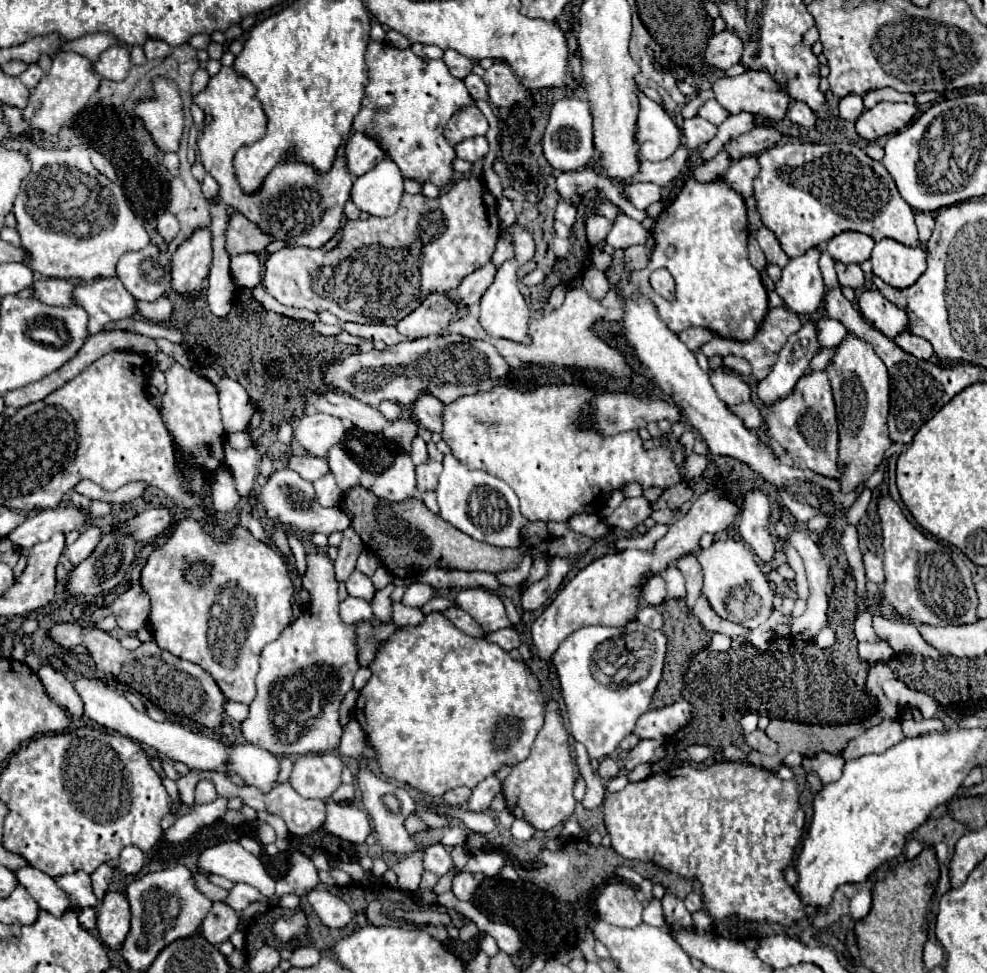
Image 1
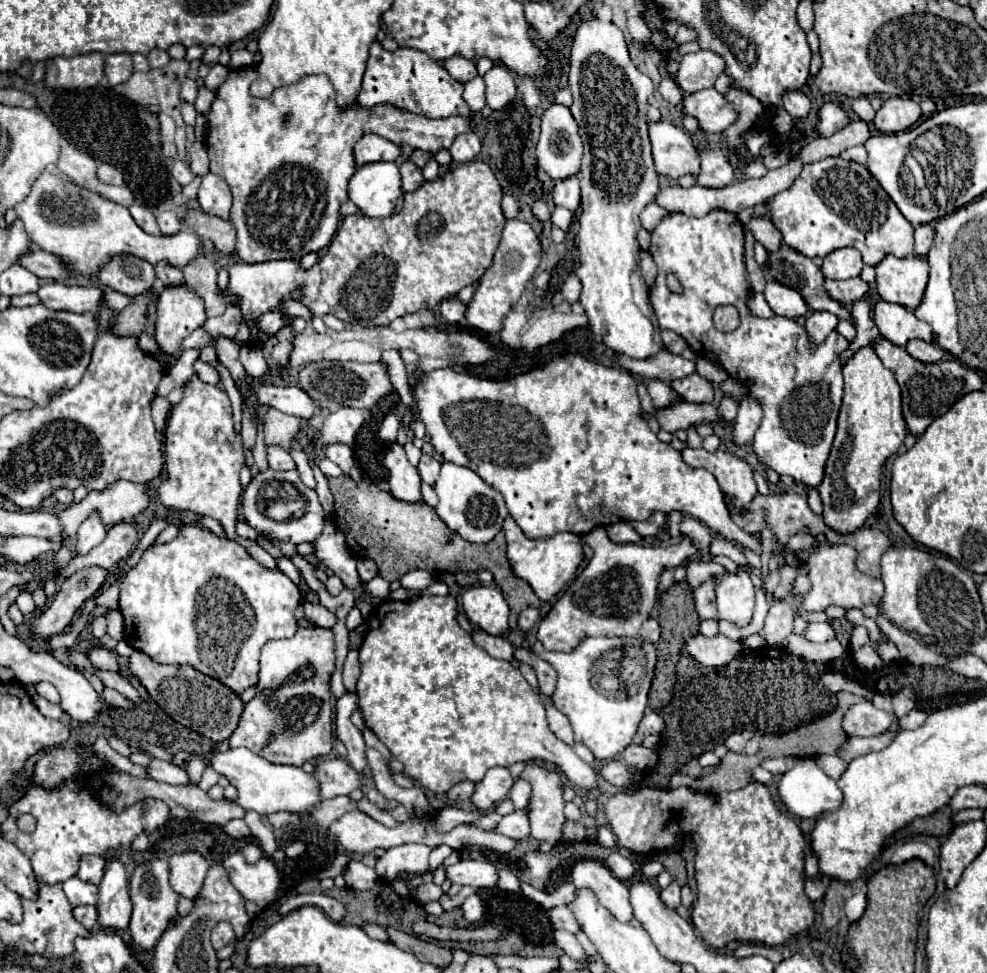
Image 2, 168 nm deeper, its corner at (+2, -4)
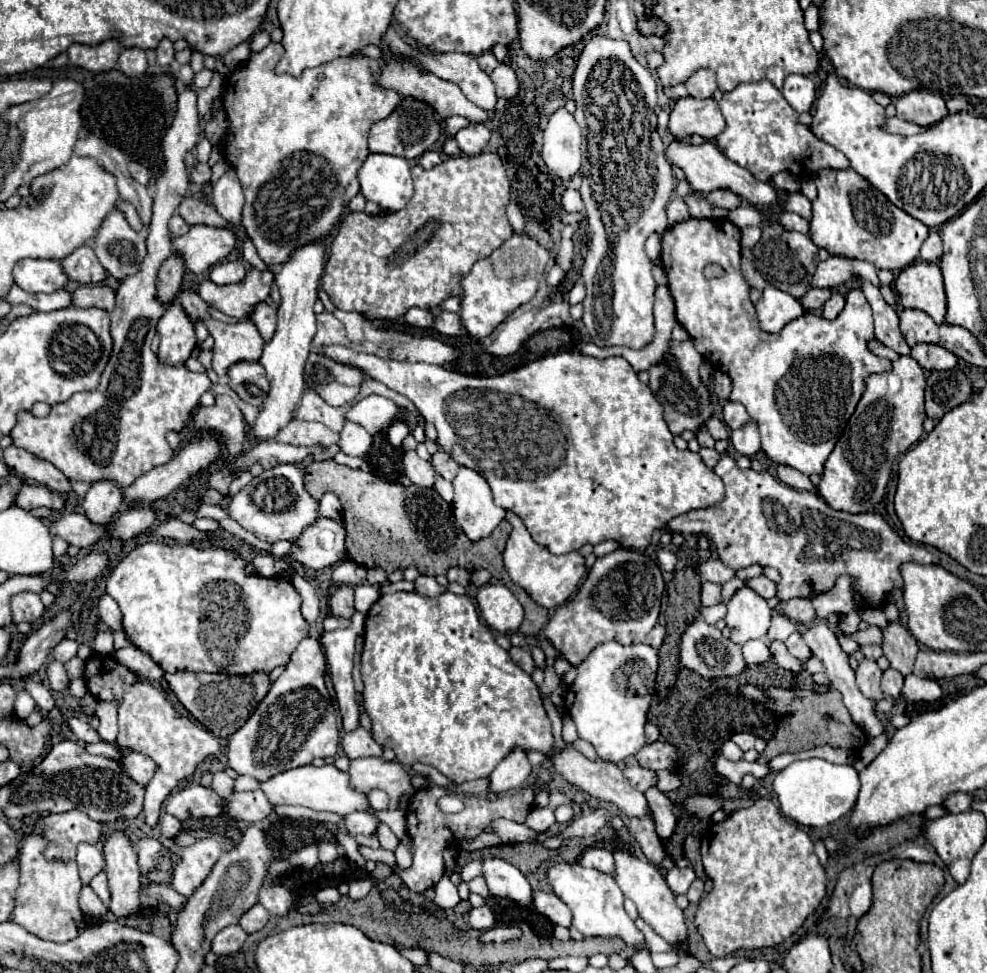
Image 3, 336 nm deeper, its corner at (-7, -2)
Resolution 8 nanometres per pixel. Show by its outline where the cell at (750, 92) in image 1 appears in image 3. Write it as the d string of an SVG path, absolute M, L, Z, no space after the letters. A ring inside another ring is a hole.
M680 98L674 106L674 110L670 112L670 122L668 122L668 130L672 132L674 138L688 138L690 134L700 134L706 140L716 138L722 130L726 128L722 112L718 110L718 102L714 98Z

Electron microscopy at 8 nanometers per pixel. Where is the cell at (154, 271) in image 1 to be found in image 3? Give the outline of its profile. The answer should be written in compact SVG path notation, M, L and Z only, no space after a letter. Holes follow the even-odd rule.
M114 210L98 228L94 252L108 276L122 282L130 274L138 272L138 262L146 256L146 234L134 232L124 214Z

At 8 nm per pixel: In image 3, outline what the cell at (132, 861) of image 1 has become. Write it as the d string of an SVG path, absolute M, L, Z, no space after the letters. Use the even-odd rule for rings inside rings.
M90 656L86 664L86 686L98 700L120 700L118 708L118 740L116 744L120 748L128 748L132 752L142 752L150 756L158 764L158 772L146 786L146 798L144 798L144 816L146 824L154 828L160 818L162 802L170 796L178 780L184 776L194 774L196 766L206 760L208 756L216 754L220 750L220 744L214 734L210 734L202 724L196 724L190 718L176 716L172 704L166 700L166 696L156 690L150 684L142 684L126 666L118 664L114 656Z

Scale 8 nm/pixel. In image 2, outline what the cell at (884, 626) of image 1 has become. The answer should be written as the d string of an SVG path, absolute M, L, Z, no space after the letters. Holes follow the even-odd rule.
M855 626L853 632L851 632L851 648L859 650L865 644L867 644L867 628L865 626Z

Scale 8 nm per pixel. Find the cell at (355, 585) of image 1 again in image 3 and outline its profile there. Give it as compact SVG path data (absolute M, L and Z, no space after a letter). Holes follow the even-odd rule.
M320 518L294 542L292 556L312 570L334 566L340 560L348 560L344 540L346 528L342 526L342 520Z

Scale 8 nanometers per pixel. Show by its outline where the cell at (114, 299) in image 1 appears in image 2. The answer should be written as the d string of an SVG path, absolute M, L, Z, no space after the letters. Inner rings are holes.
M49 282L37 290L37 296L39 296L41 304L51 308L51 310L97 314L103 290L101 288L81 288L81 286L65 286L59 282Z

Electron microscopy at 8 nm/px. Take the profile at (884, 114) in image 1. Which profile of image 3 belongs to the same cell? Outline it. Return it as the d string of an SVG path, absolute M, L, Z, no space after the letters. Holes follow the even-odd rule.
M928 90L908 92L896 98L894 104L896 104L896 118L902 118L904 122L914 122L918 126L932 126L948 114L944 98Z

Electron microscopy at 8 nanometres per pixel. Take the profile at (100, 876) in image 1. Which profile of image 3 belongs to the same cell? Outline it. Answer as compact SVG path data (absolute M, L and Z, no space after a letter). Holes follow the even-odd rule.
M80 844L76 860L80 868L80 878L84 884L88 884L96 874L100 874L106 864L106 860L102 858L102 850L92 844Z

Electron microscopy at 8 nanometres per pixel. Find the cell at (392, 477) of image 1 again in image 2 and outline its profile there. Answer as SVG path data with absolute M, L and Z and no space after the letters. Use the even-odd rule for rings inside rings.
M397 442L389 448L385 460L385 468L389 470L389 484L391 494L405 502L419 502L421 500L421 476L415 466L405 456L403 446Z

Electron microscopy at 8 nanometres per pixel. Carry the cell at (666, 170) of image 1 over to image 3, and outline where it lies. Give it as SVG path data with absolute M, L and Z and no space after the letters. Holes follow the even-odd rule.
M712 190L708 196L718 208L726 208L726 210L734 210L742 204L742 198L738 198L738 194L734 194L732 190Z

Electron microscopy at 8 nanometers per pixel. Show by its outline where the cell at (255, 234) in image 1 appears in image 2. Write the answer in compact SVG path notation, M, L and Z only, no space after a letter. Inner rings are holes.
M191 208L181 222L185 222L203 240L211 242L217 250L227 252L227 254L235 252L235 232L233 232L231 222L217 216L209 216L201 212L199 208Z

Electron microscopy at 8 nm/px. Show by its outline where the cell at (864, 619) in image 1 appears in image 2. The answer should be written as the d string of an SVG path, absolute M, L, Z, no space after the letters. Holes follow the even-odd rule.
M881 642L879 648L877 648L877 652L879 652L881 660L887 662L887 664L899 660L899 652L897 652L897 646L893 642Z

